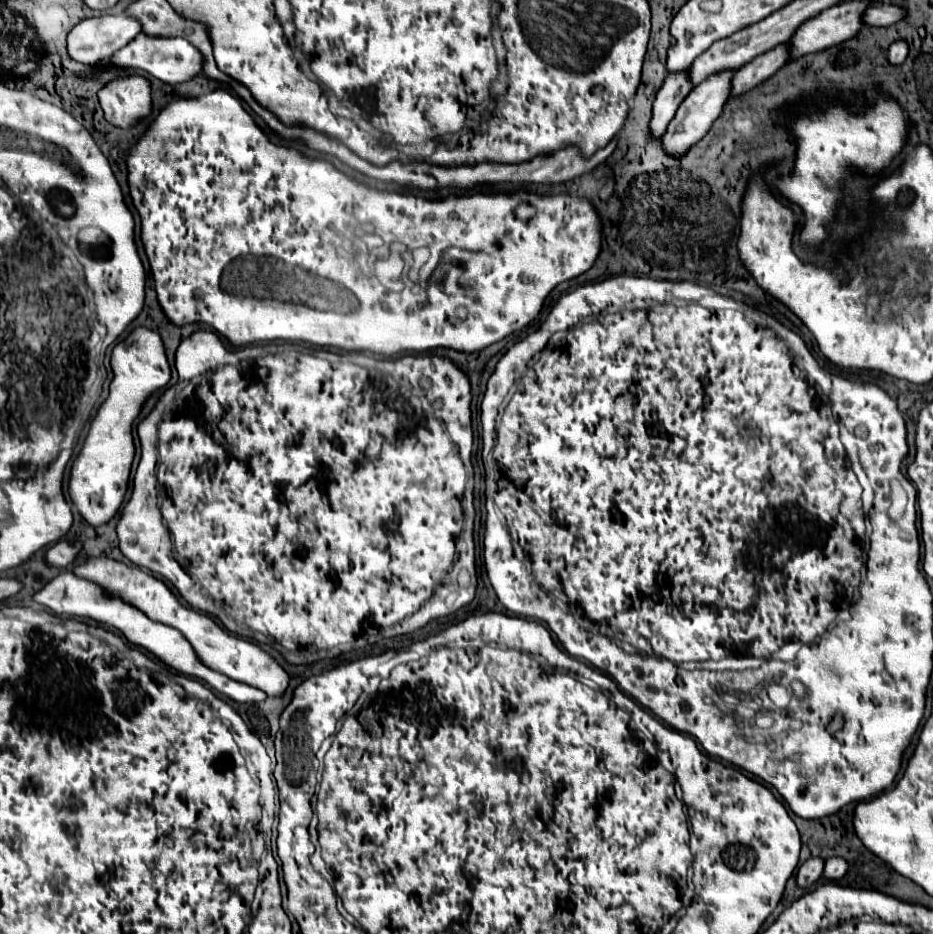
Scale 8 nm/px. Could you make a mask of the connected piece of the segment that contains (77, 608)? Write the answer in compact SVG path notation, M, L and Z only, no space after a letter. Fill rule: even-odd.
M62 571L60 575L56 575L52 581L48 581L36 595L34 601L38 601L40 605L52 609L52 613L56 615L66 615L66 617L90 617L102 625L108 625L112 629L118 629L120 633L124 633L124 637L138 645L148 649L150 653L154 653L156 657L160 657L166 665L174 667L176 671L196 677L200 681L206 681L212 689L216 689L218 693L230 697L232 701L238 703L260 703L266 699L266 693L262 693L262 689L254 689L252 685L246 683L238 683L222 673L214 673L214 669L206 669L206 665L202 665L196 657L194 651L190 649L190 645L186 645L186 639L182 637L182 633L178 633L176 629L164 627L158 621L150 621L150 617L146 617L146 613L142 613L140 609L134 609L134 605L126 605L124 601L118 601L118 597L110 597L108 593L102 593L102 589L98 589L98 585L94 585L92 581L86 581L82 577L76 577L72 571Z

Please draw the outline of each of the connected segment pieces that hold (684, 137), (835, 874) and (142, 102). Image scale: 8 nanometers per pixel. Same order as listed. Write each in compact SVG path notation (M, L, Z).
M730 69L730 73L716 73L714 77L708 77L706 81L702 81L702 85L694 87L692 93L682 101L682 105L678 107L674 119L670 121L668 129L666 129L666 137L662 139L664 143L664 149L676 157L684 155L690 145L698 143L710 129L710 125L718 119L718 115L722 113L722 107L724 103L728 101L730 97L730 91L732 91L732 79L736 75L736 69Z
M830 857L830 859L826 859L826 865L824 865L824 877L826 879L838 881L838 879L842 879L846 875L846 871L848 871L846 859L842 859L842 857Z
M142 75L116 77L100 91L100 105L106 119L116 127L130 127L150 113L150 81Z

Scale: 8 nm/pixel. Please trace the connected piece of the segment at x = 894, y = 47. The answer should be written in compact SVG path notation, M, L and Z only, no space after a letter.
M902 39L894 41L894 43L890 45L890 49L888 49L888 61L890 61L892 65L900 65L900 63L906 59L906 55L908 55L908 45L906 45L906 41L902 41Z

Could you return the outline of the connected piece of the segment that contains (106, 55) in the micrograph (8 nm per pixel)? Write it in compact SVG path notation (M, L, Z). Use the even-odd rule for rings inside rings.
M100 15L80 21L68 33L68 55L80 63L110 59L142 33L142 25L126 15Z

